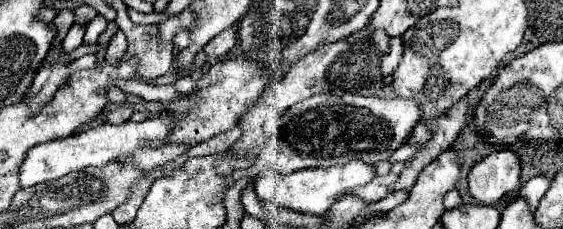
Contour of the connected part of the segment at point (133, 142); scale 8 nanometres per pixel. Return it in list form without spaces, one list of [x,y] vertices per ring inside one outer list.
[[[177,112],[177,114],[167,114],[167,116],[157,116],[157,118],[149,118],[145,122],[123,122],[123,124],[99,124],[91,130],[73,134],[69,138],[61,138],[61,142],[45,142],[41,146],[33,146],[33,150],[29,150],[29,154],[25,156],[25,162],[21,164],[21,186],[29,188],[35,186],[39,182],[49,182],[49,180],[57,180],[69,172],[77,172],[83,170],[87,166],[105,166],[111,160],[119,158],[121,154],[133,154],[135,150],[143,150],[149,148],[153,142],[165,142],[175,126],[179,122],[189,122],[189,120],[197,120],[197,114],[187,114],[187,112]]]

